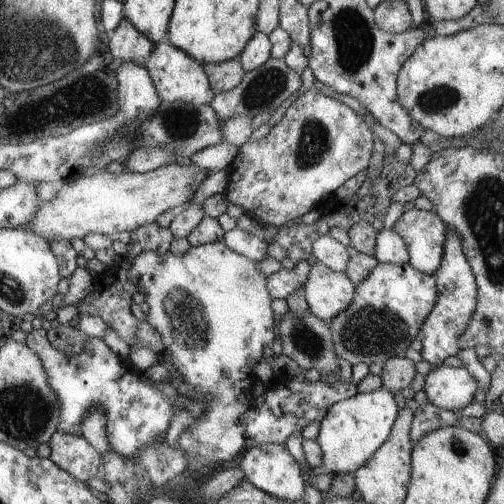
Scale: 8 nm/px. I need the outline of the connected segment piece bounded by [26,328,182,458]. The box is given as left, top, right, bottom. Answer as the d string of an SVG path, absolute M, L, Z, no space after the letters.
M44 328L33 329L32 332L28 333L26 345L39 357L47 375L48 385L56 394L60 412L57 431L71 436L83 436L82 424L85 415L91 409L99 409L105 417L105 430L111 450L123 458L135 456L141 449L153 446L159 439L164 439L170 428L172 418L174 418L174 412L178 408L182 408L182 404L178 402L177 398L170 400L156 388L155 384L140 382L141 375L146 376L146 374L138 371L129 361L124 362L125 358L112 352L102 339L88 337L82 353L72 356L72 358L58 352L52 346Z

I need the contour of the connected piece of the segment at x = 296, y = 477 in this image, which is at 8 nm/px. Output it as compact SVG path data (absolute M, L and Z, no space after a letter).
M275 443L260 444L256 448L245 450L243 454L239 468L242 470L244 481L251 483L265 494L270 494L270 496L281 500L303 500L304 487L306 487L307 482L304 482L300 467L286 446Z

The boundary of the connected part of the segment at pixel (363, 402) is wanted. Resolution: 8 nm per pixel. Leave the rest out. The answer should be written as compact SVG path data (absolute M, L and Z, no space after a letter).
M385 387L373 392L357 393L334 404L320 422L320 433L315 442L323 453L323 462L319 468L312 469L312 474L338 475L361 468L388 439L398 416L395 396Z

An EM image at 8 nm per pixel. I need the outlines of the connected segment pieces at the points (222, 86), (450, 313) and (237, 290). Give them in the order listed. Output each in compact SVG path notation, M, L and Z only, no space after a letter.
M238 58L221 64L204 65L203 70L215 95L233 90L246 74Z
M448 228L444 251L441 266L433 275L437 285L436 303L417 335L417 342L421 344L422 359L432 367L441 366L450 356L458 356L462 350L459 344L461 333L468 328L477 308L478 288L474 274L464 257L458 234Z
M217 241L216 243L209 243L206 245L197 245L191 247L184 255L180 257L157 257L154 251L145 251L138 257L134 258L133 264L129 268L129 278L136 284L139 292L146 296L146 303L150 305L150 313L147 316L145 322L154 327L162 337L164 345L163 354L169 355L174 361L178 370L178 376L184 378L184 382L192 385L192 388L196 386L200 392L196 394L196 397L203 398L208 404L206 409L206 416L196 419L196 422L192 423L190 430L182 432L179 440L179 448L183 451L183 454L190 460L187 462L187 468L190 473L200 471L205 467L209 467L212 462L215 461L231 461L242 450L244 450L244 442L246 438L243 429L240 427L239 419L243 416L244 412L247 412L252 406L252 392L253 387L258 382L257 376L254 374L254 368L259 364L263 355L264 346L272 346L275 339L274 323L276 322L277 315L274 314L270 306L274 300L268 293L267 285L265 284L266 276L256 268L256 262L251 259L245 258L236 252L233 252L223 241Z

